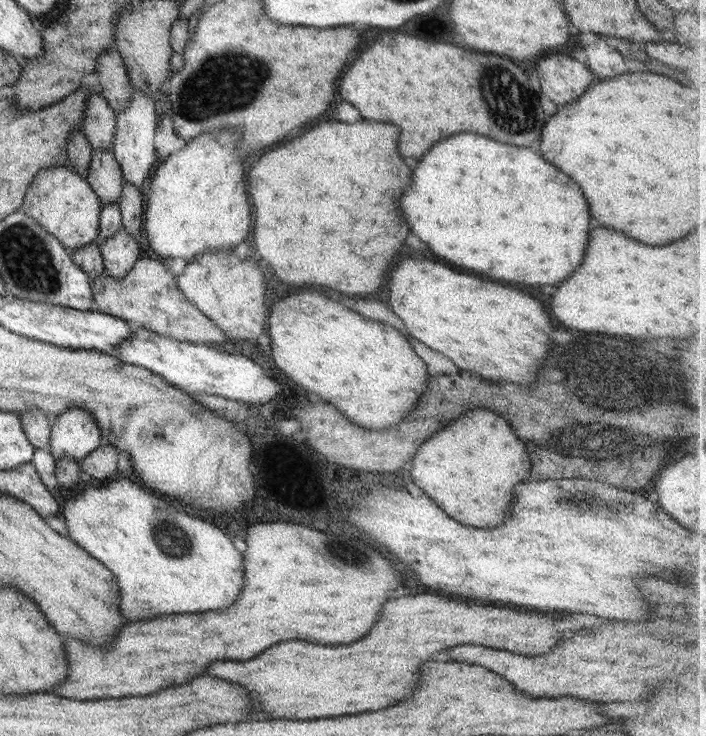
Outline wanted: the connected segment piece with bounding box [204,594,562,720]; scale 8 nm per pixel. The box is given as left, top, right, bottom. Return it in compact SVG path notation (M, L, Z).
M414 594L386 602L378 614L376 624L360 642L352 642L346 646L320 646L302 640L280 642L248 662L214 662L204 670L204 674L228 680L252 692L254 706L250 716L262 716L272 720L312 720L372 712L404 700L416 684L416 672L420 664L424 664L426 660L430 660L430 656L446 648L458 644L480 644L496 650L508 650L514 654L548 654L548 650L556 646L560 636L562 634L556 632L552 626L552 618L542 616L538 612L518 612L512 608L486 606L478 602L464 604L464 600L446 598L438 594Z

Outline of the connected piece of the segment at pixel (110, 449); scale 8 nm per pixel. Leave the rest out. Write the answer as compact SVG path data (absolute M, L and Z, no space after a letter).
M103 445L86 455L80 460L79 466L82 472L90 474L92 478L105 480L116 474L119 450L112 445Z

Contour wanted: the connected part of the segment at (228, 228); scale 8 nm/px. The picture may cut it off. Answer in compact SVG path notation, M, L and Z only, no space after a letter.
M212 132L192 138L176 154L160 163L148 188L146 212L143 214L144 232L148 235L150 248L164 258L192 262L198 254L218 250L234 250L242 244L252 230L252 210L244 186L244 166L236 164L240 156L236 154L236 134L232 132Z

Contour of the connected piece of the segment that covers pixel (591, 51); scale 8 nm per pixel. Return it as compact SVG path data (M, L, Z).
M596 41L584 48L586 58L588 58L588 68L594 72L598 78L612 78L616 74L628 72L624 56L606 43L606 41Z

